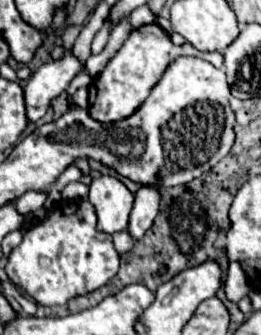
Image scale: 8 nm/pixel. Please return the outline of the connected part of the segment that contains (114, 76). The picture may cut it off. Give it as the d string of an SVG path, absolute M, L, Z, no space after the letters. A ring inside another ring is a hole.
M145 24L135 28L121 46L121 50L109 60L105 70L89 86L91 118L103 124L129 118L145 102L153 86L159 82L159 78L167 70L167 66L179 56L195 56L195 58L211 62L215 68L223 68L223 56L219 52L199 52L191 44L175 46L171 38L157 24Z

